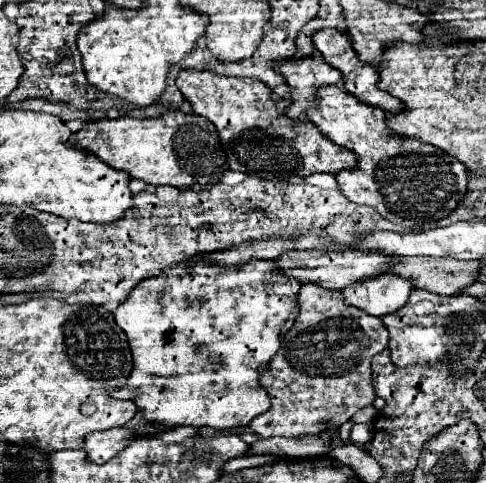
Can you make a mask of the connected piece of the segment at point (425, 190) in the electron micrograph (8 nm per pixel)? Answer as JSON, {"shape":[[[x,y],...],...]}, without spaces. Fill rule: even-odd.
{"shape":[[[337,85],[317,91],[317,103],[307,109],[307,119],[333,143],[357,155],[357,169],[335,175],[341,193],[357,203],[375,207],[387,221],[407,229],[421,229],[447,217],[467,191],[467,169],[455,157],[439,147],[417,139],[403,139],[385,125],[387,113],[379,107],[365,105]],[[375,109],[375,111],[371,111]]]}

